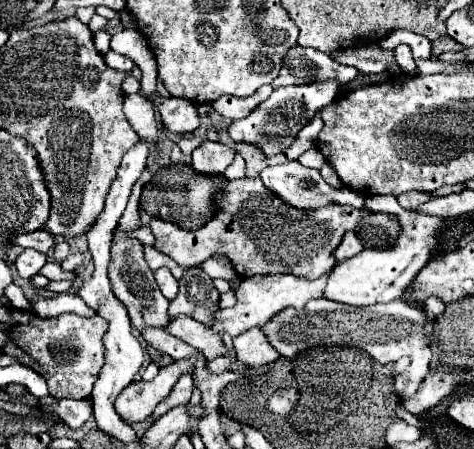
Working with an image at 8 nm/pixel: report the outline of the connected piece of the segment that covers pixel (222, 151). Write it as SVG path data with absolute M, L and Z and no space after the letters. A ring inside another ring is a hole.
M204 141L200 147L192 151L192 167L200 175L220 177L224 175L226 167L234 161L234 155L236 151L232 147L214 141Z

